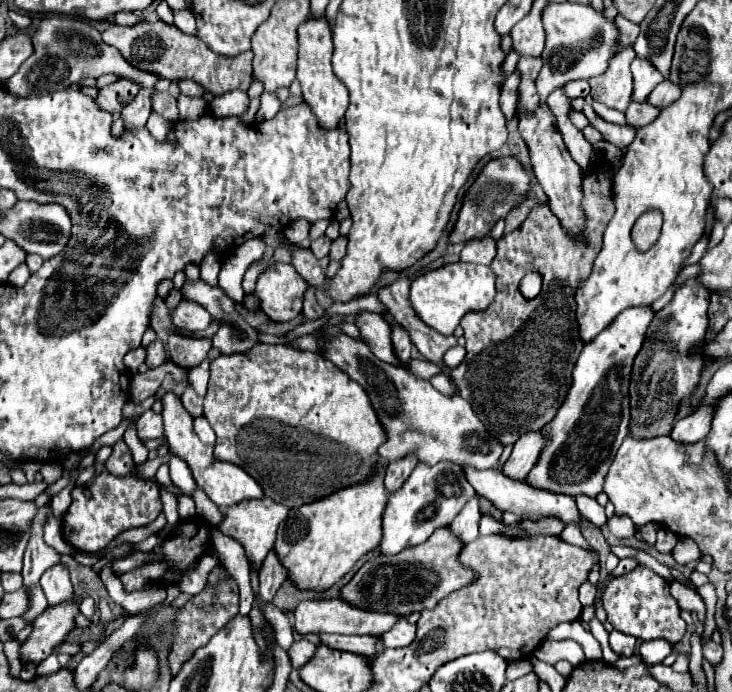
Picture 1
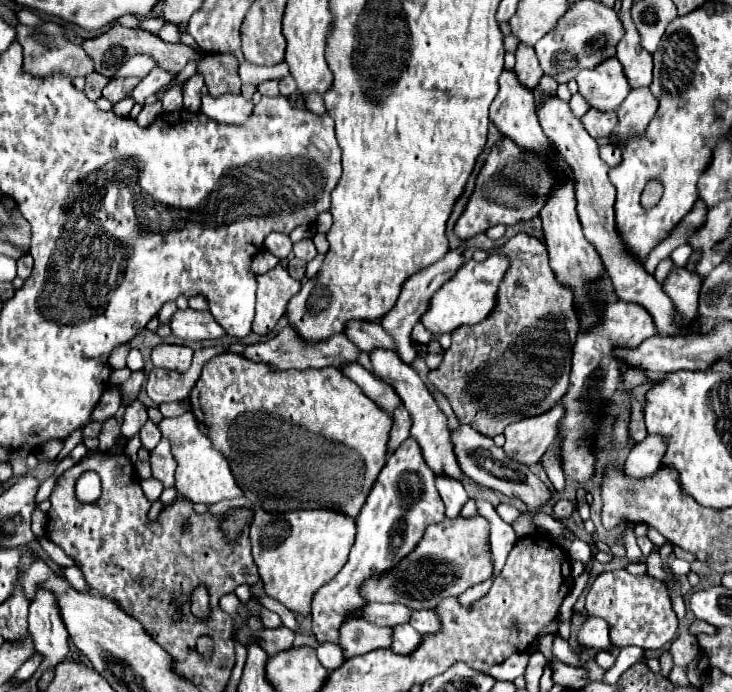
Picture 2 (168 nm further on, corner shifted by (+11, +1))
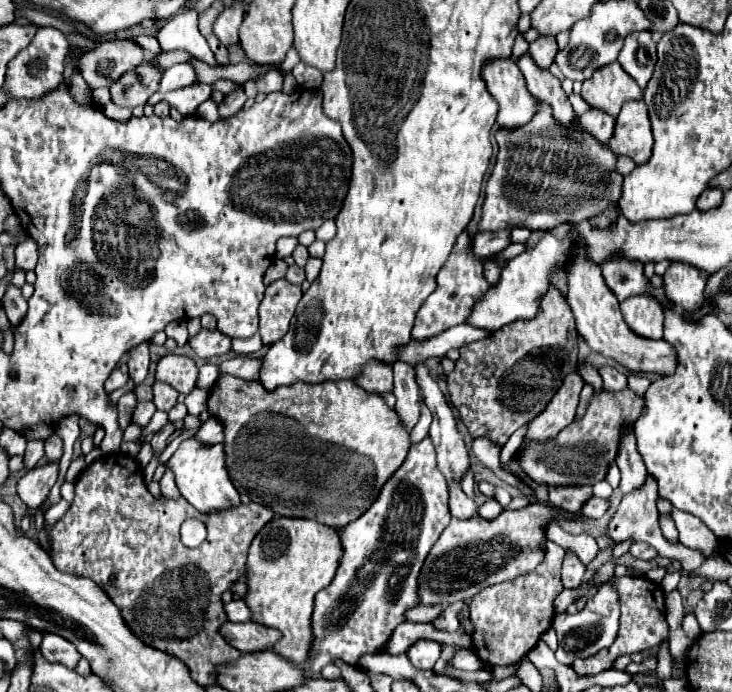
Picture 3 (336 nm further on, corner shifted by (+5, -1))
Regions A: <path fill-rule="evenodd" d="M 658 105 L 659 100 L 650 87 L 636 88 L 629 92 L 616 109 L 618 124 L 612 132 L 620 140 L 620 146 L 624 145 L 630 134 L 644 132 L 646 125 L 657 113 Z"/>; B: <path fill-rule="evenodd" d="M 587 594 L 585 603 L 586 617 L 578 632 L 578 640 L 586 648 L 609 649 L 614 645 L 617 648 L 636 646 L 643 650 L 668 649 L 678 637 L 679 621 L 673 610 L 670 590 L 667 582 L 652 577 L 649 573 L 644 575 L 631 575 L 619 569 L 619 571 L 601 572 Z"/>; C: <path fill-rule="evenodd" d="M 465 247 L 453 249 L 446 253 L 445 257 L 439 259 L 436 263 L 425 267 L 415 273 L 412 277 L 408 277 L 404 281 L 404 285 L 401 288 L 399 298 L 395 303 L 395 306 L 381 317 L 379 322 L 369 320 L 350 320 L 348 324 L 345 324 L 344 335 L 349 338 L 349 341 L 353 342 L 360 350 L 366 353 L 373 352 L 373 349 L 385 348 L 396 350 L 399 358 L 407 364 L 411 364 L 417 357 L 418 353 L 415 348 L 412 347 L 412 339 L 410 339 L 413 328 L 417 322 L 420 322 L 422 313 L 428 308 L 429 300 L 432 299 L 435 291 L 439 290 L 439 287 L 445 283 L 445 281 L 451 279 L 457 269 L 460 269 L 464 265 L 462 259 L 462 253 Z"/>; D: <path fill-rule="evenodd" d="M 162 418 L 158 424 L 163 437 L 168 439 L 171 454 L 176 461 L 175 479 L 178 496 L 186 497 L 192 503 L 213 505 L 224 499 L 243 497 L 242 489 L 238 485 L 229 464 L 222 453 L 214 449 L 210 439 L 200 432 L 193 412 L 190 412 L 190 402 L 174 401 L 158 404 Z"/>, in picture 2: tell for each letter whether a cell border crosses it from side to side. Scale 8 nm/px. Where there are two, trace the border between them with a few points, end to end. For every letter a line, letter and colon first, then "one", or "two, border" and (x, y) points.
A: one
B: two, border (587, 615), (595, 615), (605, 621), (609, 629), (609, 641), (612, 644)
C: two, border (378, 322), (392, 338), (396, 349)
D: two, border (189, 412), (187, 411), (179, 416), (165, 416), (162, 418)

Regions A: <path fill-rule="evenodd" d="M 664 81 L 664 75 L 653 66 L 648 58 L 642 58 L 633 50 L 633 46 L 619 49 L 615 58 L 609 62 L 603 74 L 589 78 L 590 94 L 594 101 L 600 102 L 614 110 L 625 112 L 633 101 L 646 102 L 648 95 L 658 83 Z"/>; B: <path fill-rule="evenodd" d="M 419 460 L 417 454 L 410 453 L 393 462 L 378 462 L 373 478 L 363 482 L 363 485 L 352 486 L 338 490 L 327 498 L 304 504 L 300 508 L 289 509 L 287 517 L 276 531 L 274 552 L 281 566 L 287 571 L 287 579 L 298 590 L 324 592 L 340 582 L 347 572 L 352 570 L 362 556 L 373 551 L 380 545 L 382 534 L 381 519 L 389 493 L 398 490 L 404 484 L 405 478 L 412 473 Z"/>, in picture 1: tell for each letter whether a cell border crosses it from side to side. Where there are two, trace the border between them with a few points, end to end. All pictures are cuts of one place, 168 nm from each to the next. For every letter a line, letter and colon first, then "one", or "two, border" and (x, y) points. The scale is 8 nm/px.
A: two, border (636, 54), (630, 62), (632, 75), (631, 97), (633, 100)
B: two, border (386, 463), (383, 484), (388, 493)

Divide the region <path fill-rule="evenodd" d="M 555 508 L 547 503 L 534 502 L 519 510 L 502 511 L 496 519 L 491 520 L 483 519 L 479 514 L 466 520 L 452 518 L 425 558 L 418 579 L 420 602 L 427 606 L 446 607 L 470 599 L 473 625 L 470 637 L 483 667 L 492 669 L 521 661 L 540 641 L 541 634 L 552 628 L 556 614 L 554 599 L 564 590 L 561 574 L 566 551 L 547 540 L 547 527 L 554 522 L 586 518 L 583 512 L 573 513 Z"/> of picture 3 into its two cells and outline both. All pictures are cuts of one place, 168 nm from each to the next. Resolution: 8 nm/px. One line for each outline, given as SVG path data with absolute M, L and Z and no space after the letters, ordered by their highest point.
M547 503L529 504L519 510L502 511L496 519L483 519L479 514L471 519L452 518L429 551L418 579L420 602L427 606L451 606L455 602L473 599L486 587L512 581L518 575L535 570L542 563L547 527L551 523L584 520L583 512L566 512Z
M552 541L546 542L545 550L543 561L535 570L518 575L512 581L486 587L470 600L473 625L470 637L483 667L492 669L521 661L540 641L541 634L552 628L556 614L554 599L564 590L561 574L566 551Z

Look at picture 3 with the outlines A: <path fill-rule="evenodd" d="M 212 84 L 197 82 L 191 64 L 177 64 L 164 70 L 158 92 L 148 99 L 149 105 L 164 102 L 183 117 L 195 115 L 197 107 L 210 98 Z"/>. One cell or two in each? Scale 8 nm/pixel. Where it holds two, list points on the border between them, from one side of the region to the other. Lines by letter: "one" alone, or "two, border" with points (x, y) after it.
A: two, border (196, 82), (164, 93), (158, 92)

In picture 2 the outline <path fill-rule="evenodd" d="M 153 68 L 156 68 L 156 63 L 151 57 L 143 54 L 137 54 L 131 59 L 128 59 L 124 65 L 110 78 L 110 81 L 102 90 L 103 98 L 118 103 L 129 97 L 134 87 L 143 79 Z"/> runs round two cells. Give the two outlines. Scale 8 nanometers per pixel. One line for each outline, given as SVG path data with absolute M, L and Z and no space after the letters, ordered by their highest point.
M137 54L131 57L131 59L128 59L112 78L127 78L133 76L141 80L147 76L153 68L156 68L156 63L153 62L151 57Z
M133 76L127 78L110 78L110 81L102 90L102 96L113 104L118 103L131 95L131 92L138 85L139 81L140 79Z

